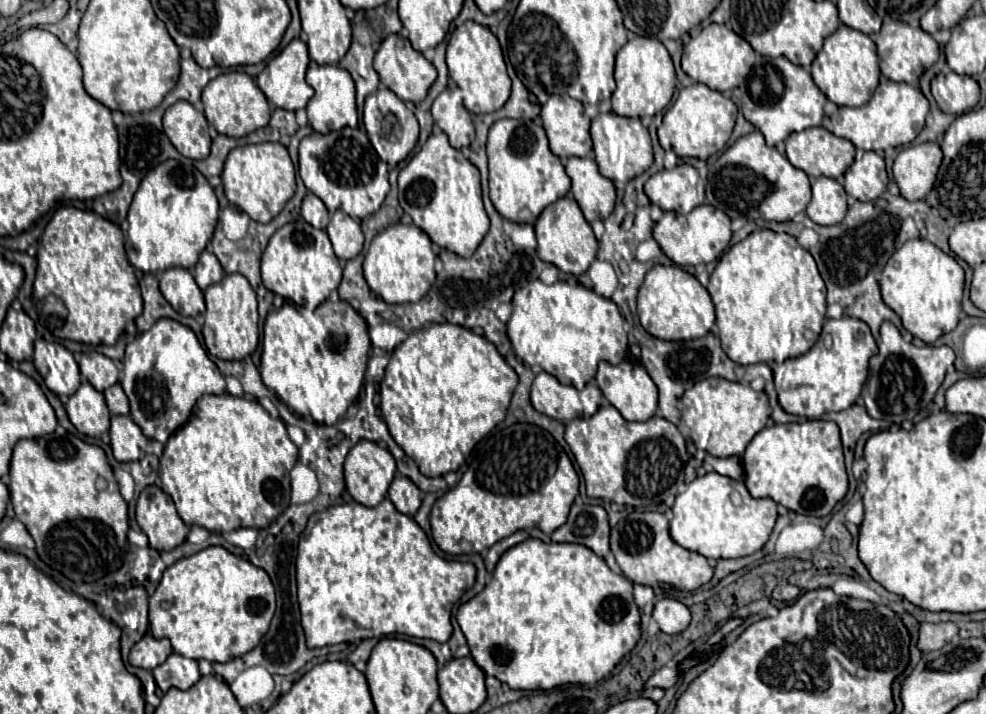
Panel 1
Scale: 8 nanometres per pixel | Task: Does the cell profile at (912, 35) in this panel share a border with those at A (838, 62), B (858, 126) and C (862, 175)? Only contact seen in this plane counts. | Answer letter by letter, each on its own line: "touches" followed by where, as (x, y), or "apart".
A: touches (877, 55)
B: touches (899, 81)
C: apart

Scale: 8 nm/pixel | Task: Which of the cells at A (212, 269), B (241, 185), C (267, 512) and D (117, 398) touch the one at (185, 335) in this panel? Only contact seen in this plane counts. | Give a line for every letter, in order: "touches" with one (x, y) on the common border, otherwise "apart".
A: apart
B: apart
C: touches (192, 409)
D: touches (126, 396)

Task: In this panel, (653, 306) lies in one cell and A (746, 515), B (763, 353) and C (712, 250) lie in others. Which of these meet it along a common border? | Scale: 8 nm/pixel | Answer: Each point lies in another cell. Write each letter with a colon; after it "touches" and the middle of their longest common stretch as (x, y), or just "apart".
A: apart
B: touches (713, 305)
C: touches (680, 266)

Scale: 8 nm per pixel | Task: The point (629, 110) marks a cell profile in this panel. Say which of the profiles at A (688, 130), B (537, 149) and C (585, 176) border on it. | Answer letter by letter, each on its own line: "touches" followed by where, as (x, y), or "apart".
A: touches (658, 139)
B: apart
C: apart

